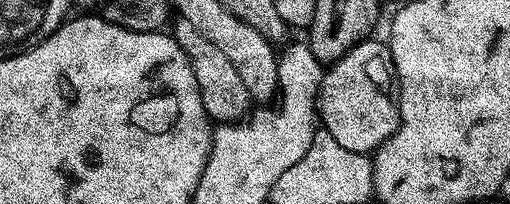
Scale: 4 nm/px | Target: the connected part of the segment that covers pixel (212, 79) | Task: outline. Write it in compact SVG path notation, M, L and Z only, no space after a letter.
M177 19L171 25L170 35L176 39L178 46L186 54L190 66L194 70L194 82L198 82L198 94L202 94L202 106L206 110L209 121L212 122L235 122L248 115L250 111L250 97L246 90L246 82L242 82L242 74L234 70L230 58L210 42L188 20Z

